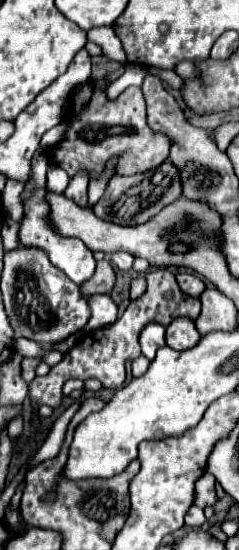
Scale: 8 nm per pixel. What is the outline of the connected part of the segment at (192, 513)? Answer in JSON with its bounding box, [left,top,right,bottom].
[186,506,206,528]

